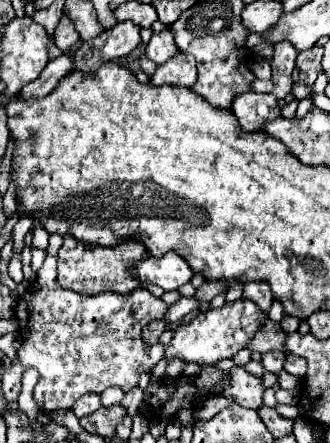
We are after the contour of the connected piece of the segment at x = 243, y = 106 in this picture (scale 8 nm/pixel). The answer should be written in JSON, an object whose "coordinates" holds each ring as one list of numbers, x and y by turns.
{"coordinates":[[248,91,234,99,232,113,244,131,260,131,264,123,280,117,280,105,270,93]]}

